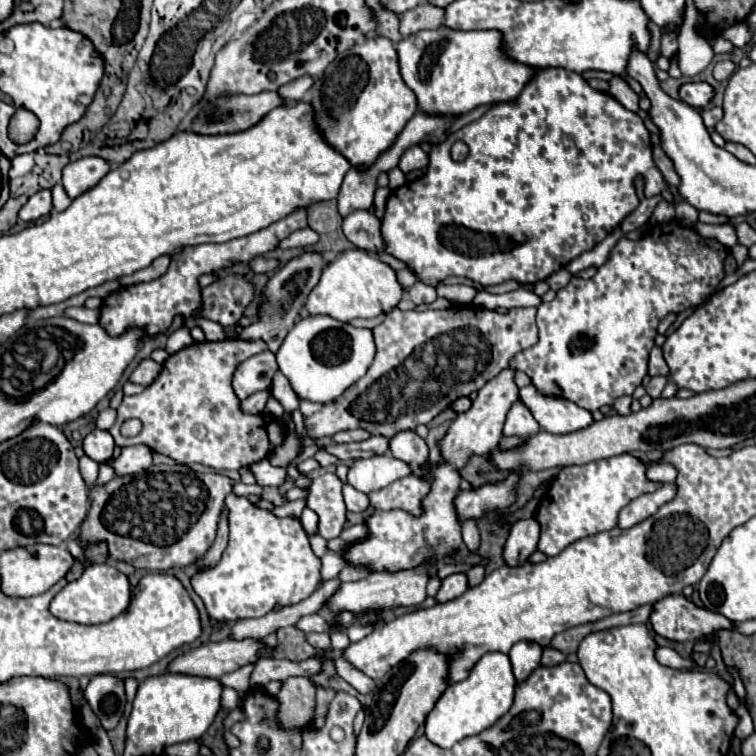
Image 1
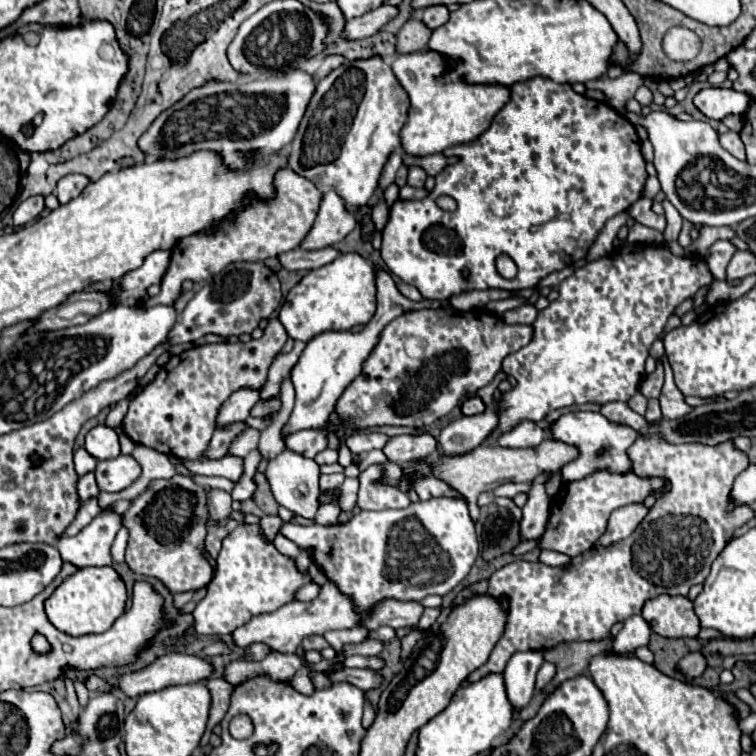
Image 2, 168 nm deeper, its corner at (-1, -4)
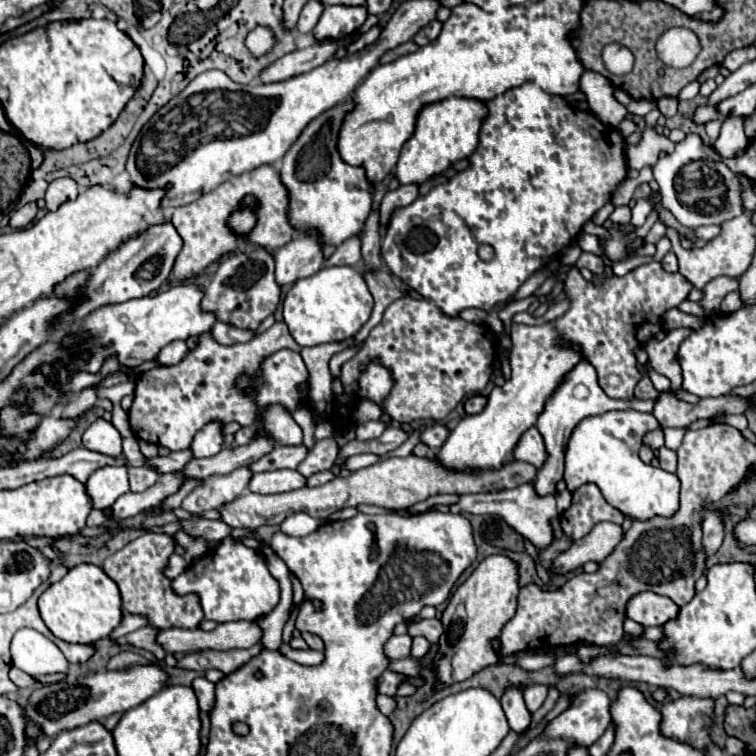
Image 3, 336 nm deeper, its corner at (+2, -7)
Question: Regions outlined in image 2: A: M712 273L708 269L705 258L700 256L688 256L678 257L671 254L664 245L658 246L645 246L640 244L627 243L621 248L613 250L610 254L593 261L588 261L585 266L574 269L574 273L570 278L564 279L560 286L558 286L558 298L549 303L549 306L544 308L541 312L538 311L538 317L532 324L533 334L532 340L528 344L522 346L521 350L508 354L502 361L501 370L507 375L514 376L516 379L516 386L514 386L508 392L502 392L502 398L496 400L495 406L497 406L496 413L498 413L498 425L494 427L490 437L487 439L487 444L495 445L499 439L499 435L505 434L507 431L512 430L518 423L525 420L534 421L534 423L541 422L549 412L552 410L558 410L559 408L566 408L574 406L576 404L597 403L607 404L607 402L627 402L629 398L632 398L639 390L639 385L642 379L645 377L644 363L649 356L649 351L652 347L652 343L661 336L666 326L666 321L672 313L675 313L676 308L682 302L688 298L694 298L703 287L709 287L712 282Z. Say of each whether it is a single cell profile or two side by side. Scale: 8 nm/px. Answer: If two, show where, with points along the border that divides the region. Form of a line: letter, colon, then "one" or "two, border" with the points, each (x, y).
A: one

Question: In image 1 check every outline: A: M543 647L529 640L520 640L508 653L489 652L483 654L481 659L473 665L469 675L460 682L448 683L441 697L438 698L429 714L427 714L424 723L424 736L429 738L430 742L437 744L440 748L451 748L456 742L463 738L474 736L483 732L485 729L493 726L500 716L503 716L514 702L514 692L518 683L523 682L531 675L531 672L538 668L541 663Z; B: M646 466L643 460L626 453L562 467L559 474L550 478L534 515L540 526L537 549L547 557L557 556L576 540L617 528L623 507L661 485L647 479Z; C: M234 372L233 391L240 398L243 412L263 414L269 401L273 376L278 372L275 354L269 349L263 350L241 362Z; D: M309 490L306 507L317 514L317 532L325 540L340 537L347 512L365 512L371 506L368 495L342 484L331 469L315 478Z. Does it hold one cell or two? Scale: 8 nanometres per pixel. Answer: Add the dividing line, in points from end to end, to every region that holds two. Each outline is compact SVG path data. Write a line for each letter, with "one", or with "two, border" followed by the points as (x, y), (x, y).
A: two, border (508, 653), (512, 673), (517, 683)
B: one
C: two, border (269, 389), (261, 389), (251, 393), (241, 401)
D: two, border (344, 484), (341, 492), (345, 508), (348, 511)

